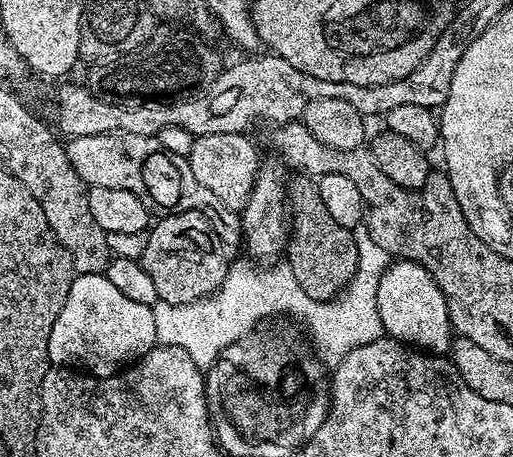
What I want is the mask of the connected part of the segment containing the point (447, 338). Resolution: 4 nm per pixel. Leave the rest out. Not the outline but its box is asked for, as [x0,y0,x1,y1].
[379,259,454,355]

